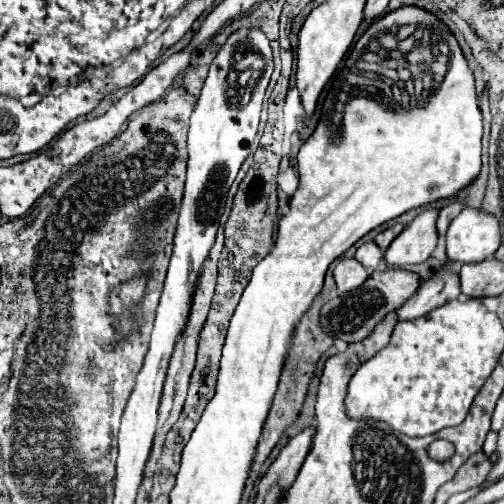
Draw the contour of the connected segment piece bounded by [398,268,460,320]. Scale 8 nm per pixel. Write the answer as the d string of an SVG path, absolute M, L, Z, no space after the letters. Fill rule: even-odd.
M440 268L438 272L434 272L434 276L422 280L416 294L404 306L398 308L398 318L400 320L420 318L430 310L450 302L452 298L456 300L458 294L460 294L458 276L446 268Z

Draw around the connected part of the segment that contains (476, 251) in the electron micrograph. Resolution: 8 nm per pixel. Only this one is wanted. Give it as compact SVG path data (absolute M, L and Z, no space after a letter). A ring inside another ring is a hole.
M464 208L452 222L446 234L446 254L452 262L478 264L500 246L500 224L490 212Z

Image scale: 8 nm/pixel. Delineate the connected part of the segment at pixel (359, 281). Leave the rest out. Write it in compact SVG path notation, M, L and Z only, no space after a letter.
M342 258L334 268L334 280L340 292L348 292L362 286L366 278L368 278L368 270L354 258Z

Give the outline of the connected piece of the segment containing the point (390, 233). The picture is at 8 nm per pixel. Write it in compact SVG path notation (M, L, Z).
M394 224L394 226L390 226L390 228L386 228L386 230L382 230L378 236L376 236L376 244L382 248L382 250L386 250L388 246L390 246L390 242L402 232L402 224Z

